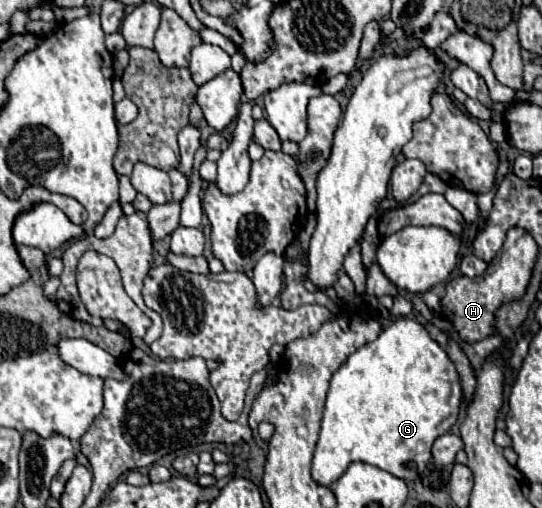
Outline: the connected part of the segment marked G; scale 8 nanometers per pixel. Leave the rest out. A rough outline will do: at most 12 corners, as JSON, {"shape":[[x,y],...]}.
{"shape":[[394,319],[330,379],[312,479],[416,481],[460,377]]}

